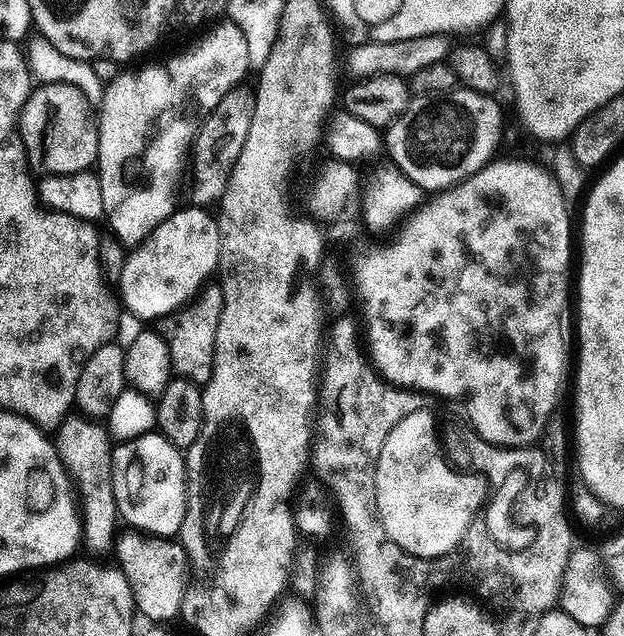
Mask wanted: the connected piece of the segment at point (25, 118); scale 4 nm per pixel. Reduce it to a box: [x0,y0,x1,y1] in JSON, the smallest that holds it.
[17,84,98,178]

